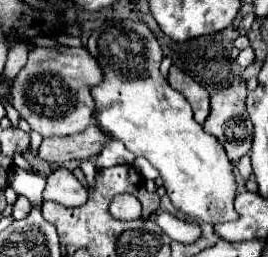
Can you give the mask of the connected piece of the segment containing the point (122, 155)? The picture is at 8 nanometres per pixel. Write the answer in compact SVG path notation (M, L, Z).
M103 131L103 135L105 135L105 145L97 156L96 167L98 169L107 168L114 163L132 165L135 155L131 151L127 151L127 147L121 141L117 141L115 137L111 137L109 133Z

